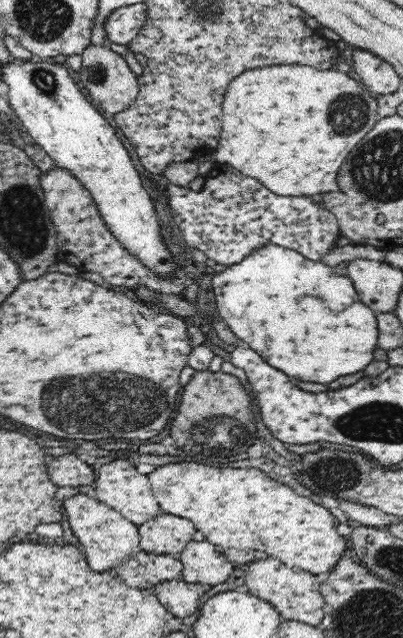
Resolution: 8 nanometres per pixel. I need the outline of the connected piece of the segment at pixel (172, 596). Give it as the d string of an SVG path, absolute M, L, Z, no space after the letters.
M181 579L163 581L153 588L155 588L155 596L159 598L166 612L170 612L176 618L185 618L200 610L205 601L215 595L217 590L217 586L211 588L211 586L188 583Z

